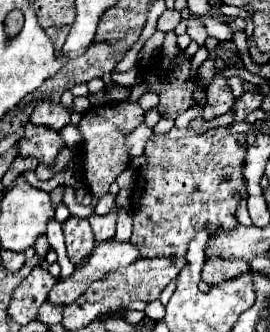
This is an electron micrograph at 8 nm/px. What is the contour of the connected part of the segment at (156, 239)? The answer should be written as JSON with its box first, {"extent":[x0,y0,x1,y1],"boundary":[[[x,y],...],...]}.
{"extent":[130,126,248,258],"boundary":[[[226,126],[198,132],[192,128],[172,128],[168,134],[152,136],[144,154],[148,162],[138,168],[132,206],[134,232],[130,242],[140,250],[142,258],[184,258],[190,240],[198,230],[216,236],[218,230],[234,230],[238,226],[236,210],[246,180],[242,174],[248,144],[238,144]]]}

